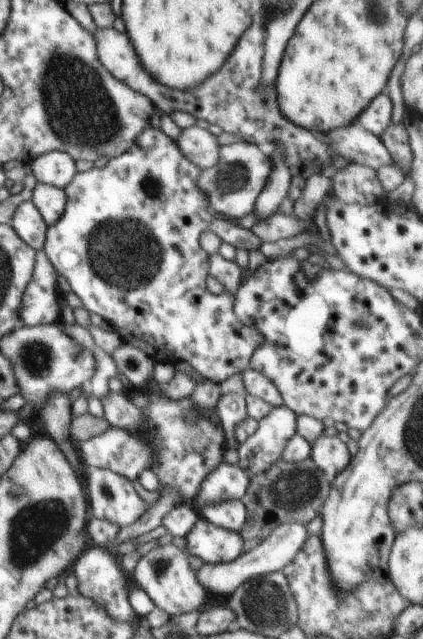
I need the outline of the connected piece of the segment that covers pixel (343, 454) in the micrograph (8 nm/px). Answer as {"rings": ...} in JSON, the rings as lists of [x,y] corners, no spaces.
{"rings":[[[323,435],[312,445],[310,457],[331,483],[349,465],[352,455],[338,436]]]}

